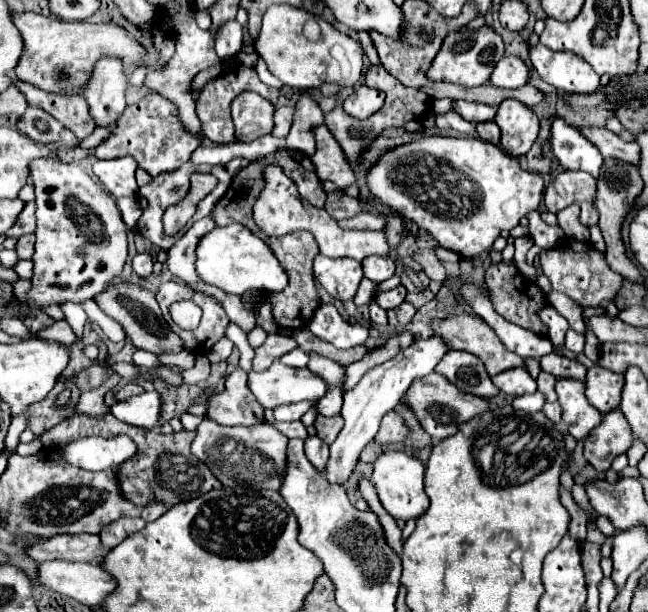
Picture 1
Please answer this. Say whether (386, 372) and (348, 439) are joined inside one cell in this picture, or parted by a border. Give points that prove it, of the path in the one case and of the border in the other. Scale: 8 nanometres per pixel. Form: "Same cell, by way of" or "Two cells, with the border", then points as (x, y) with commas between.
Same cell, by way of (379, 396)

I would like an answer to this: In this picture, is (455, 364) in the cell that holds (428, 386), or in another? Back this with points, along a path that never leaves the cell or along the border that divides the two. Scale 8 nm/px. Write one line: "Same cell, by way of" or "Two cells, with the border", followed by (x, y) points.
Two cells, with the border (435, 370), (437, 373), (444, 375), (463, 393), (470, 393), (489, 400)

